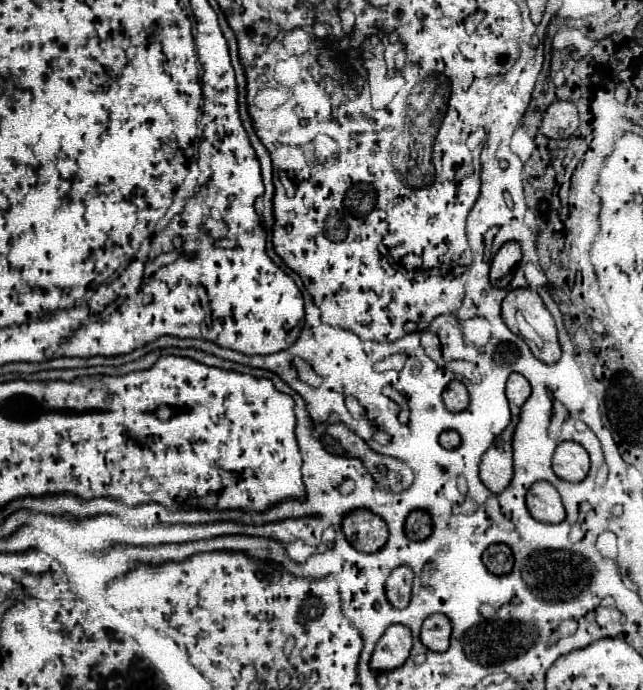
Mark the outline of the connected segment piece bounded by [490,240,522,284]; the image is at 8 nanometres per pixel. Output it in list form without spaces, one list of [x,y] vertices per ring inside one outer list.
[[[506,242],[498,254],[494,256],[492,260],[492,270],[490,270],[490,278],[492,282],[496,284],[502,276],[506,274],[512,274],[512,270],[518,266],[518,262],[522,260],[522,250],[520,250],[520,244],[518,242]]]

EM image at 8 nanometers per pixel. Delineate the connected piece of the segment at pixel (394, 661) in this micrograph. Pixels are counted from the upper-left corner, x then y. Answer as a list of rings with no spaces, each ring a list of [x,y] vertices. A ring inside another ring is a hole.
[[[390,624],[376,644],[370,660],[370,668],[376,672],[388,672],[406,662],[412,650],[412,632],[404,624]]]

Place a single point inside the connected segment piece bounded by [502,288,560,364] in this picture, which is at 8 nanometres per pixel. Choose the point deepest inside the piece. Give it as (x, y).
(526, 300)

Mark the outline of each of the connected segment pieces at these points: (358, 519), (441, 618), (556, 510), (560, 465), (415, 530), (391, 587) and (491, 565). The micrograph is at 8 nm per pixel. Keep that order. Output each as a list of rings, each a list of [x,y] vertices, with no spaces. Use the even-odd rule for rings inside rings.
[[[366,508],[352,510],[342,520],[346,540],[360,552],[376,552],[386,544],[388,528],[384,520]]]
[[[432,614],[422,624],[420,640],[428,650],[444,652],[450,646],[450,632],[452,632],[450,620],[444,614]]]
[[[546,480],[534,482],[530,486],[526,494],[526,506],[530,510],[530,516],[540,522],[556,524],[556,522],[562,522],[566,516],[558,490]]]
[[[560,442],[554,452],[552,468],[562,480],[582,480],[590,470],[588,452],[578,442]]]
[[[414,510],[406,518],[406,536],[410,540],[424,540],[432,530],[432,520],[426,512]]]
[[[398,566],[392,570],[392,574],[386,580],[386,596],[392,606],[404,608],[410,602],[410,592],[412,592],[412,580],[414,572],[410,566]]]
[[[492,544],[484,550],[482,562],[492,574],[508,574],[514,564],[512,550],[506,544]]]

